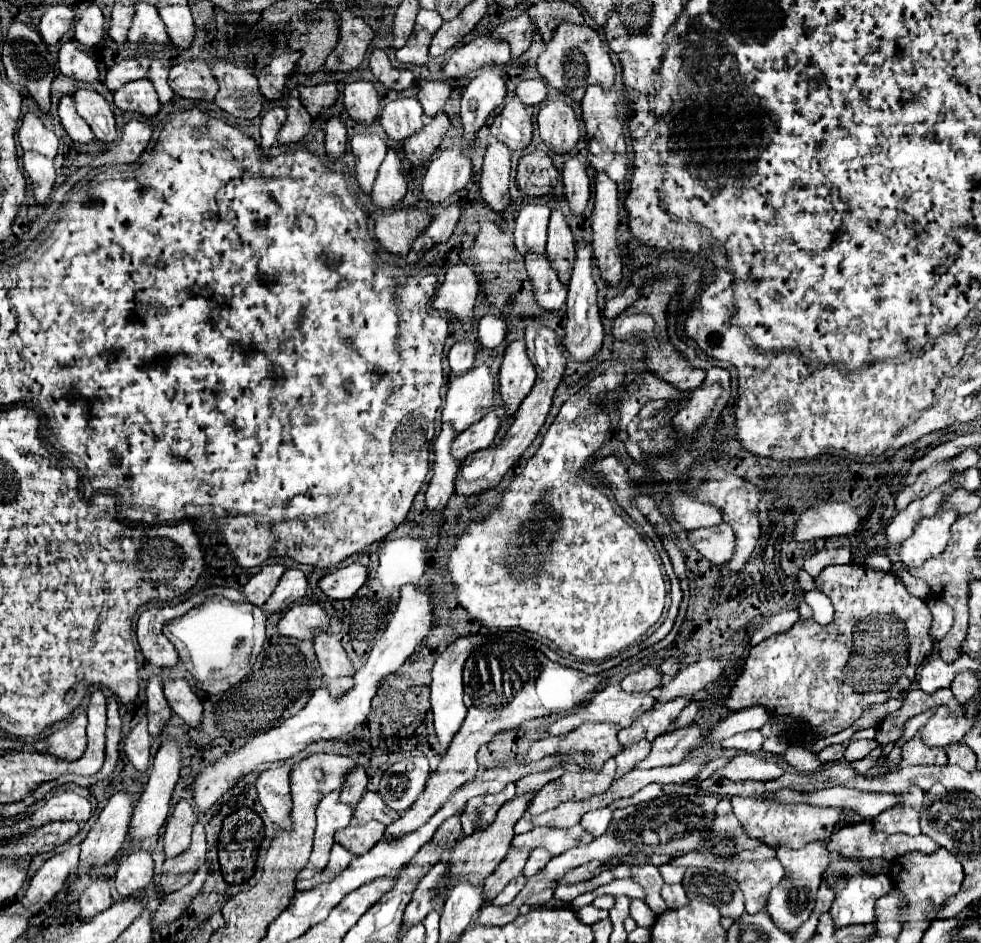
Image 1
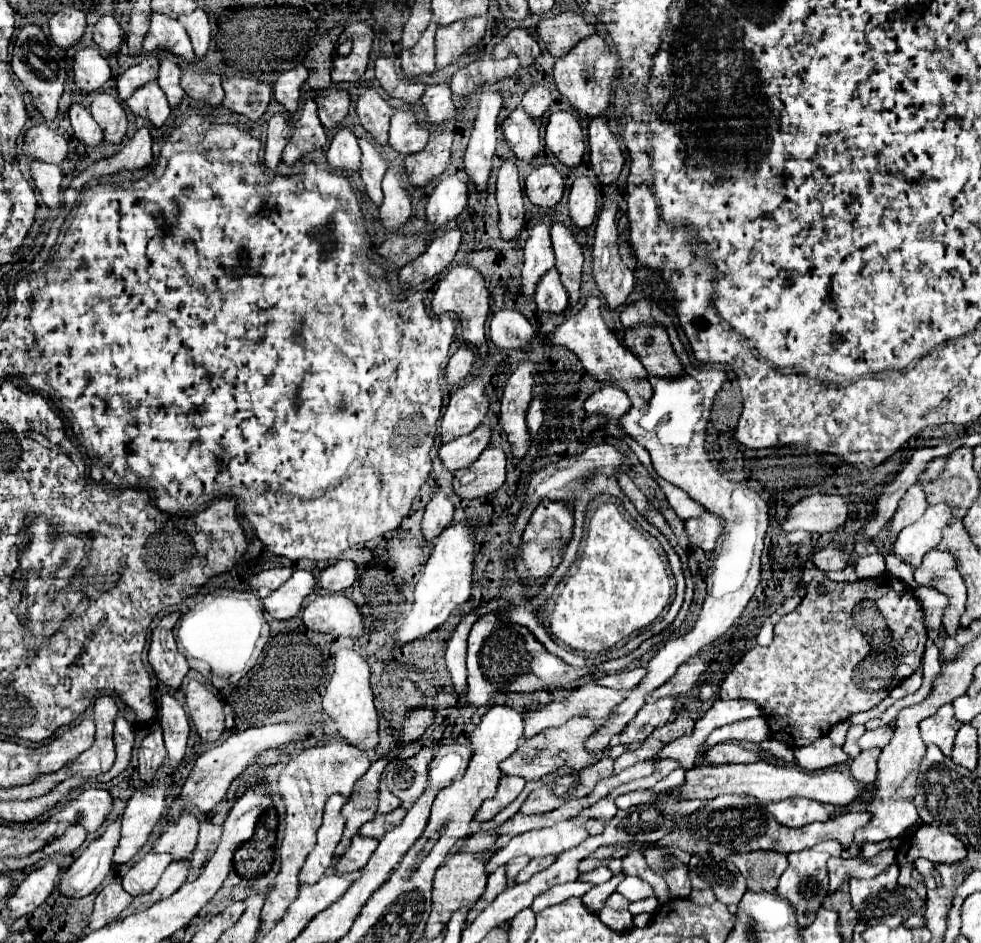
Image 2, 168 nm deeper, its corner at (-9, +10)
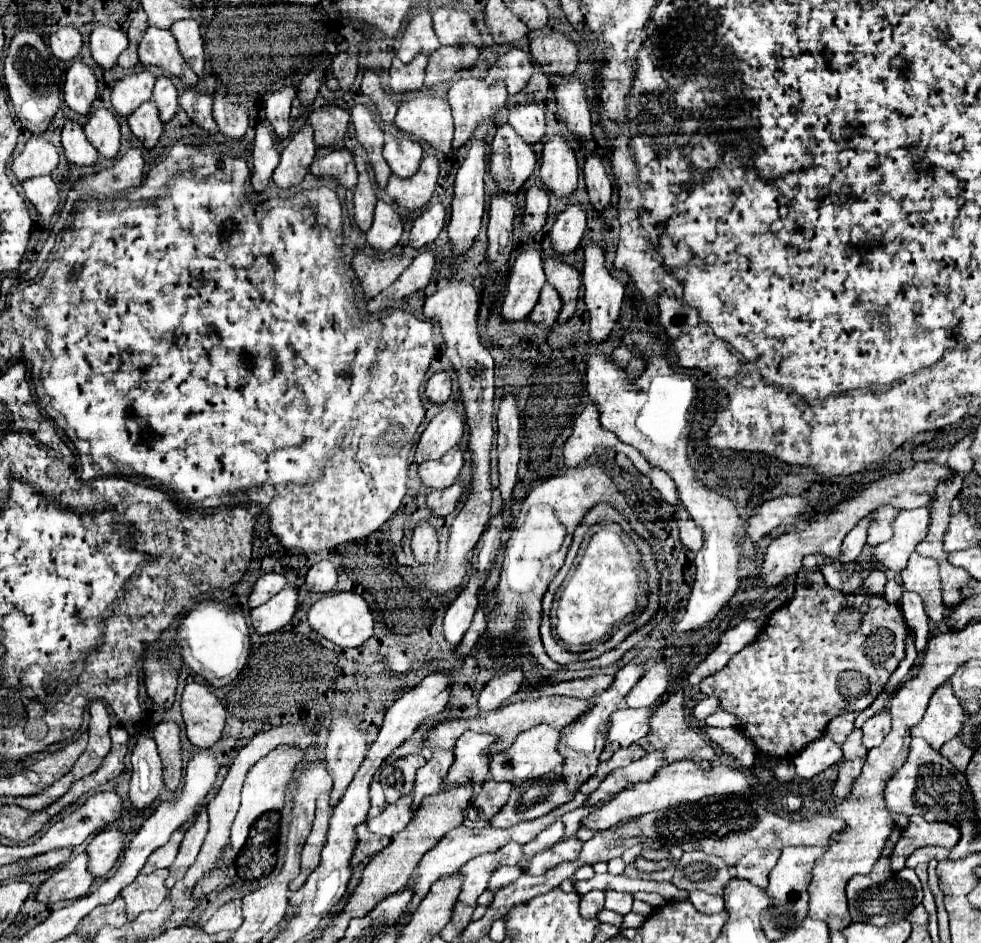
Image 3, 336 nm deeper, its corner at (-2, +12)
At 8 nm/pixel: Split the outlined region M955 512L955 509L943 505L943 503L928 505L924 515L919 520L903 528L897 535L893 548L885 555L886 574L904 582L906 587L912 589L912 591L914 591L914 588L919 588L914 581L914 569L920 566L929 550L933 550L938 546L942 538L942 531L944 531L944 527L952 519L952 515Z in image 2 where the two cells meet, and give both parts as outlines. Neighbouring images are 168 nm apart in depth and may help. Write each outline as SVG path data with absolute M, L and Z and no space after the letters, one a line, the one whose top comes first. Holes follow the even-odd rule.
M943 503L928 505L919 520L900 531L889 552L913 567L920 566L925 554L938 546L942 531L955 512Z
M891 552L885 555L886 574L906 584L906 587L912 589L919 588L918 584L914 581L913 572L915 567L901 561L900 557L895 556Z

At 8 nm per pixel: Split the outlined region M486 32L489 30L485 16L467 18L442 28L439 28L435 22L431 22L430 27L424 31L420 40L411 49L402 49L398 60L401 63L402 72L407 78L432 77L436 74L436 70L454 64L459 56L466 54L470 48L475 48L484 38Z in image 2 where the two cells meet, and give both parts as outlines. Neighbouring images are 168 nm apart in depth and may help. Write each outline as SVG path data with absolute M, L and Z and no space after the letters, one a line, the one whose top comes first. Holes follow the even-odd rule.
M485 16L467 18L459 22L453 22L451 26L437 28L435 34L435 69L443 69L457 62L459 56L466 54L470 48L475 48L479 44L486 32L489 32L489 30Z
M431 22L430 27L424 31L417 43L411 49L402 49L398 62L401 63L402 72L407 78L422 76L432 77L435 69L435 34L439 26Z

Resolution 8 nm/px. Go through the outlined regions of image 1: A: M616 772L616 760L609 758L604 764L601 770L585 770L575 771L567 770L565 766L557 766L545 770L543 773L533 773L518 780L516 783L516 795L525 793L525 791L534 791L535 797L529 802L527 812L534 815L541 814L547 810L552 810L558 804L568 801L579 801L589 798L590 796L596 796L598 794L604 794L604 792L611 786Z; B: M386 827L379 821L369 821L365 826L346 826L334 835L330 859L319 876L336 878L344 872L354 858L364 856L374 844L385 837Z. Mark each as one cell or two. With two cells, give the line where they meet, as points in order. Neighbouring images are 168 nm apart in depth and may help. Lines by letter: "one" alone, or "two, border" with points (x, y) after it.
A: two, border (568, 770), (559, 777), (545, 783), (536, 793)
B: two, border (334, 843), (342, 845), (356, 856)

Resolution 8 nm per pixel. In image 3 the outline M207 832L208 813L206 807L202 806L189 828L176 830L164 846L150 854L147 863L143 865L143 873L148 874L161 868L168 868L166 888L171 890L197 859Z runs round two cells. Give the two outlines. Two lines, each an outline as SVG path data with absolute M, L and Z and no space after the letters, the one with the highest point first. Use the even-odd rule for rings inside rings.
M206 807L198 811L191 826L186 829L186 834L181 841L179 852L174 862L169 866L169 877L166 879L166 888L171 890L177 881L187 873L187 869L199 855L201 845L208 832L208 813Z
M178 829L173 832L171 839L153 851L148 857L147 863L143 865L142 871L145 874L158 871L161 868L168 868L174 862L179 852L181 841L186 834L186 830Z

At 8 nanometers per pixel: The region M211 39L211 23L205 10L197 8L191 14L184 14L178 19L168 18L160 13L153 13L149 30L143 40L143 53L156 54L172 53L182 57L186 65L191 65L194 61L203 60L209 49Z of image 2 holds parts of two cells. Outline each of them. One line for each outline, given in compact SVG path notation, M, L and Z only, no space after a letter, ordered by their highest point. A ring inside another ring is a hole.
M197 8L191 14L184 14L177 19L184 26L193 46L197 60L203 60L209 49L211 23L205 10Z
M153 13L149 30L143 40L143 53L160 55L162 52L182 57L186 65L197 61L184 26L177 19Z

